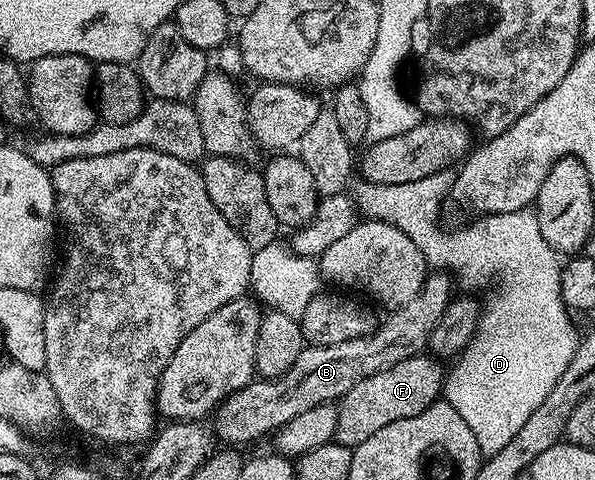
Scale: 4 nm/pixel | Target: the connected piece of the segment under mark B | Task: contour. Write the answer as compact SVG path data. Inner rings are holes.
M429 272L422 283L422 291L418 291L410 303L395 306L389 312L392 314L381 325L379 322L371 333L342 343L305 347L298 359L294 359L290 371L281 377L249 381L246 387L221 401L215 410L217 438L228 447L248 445L267 433L268 436L275 434L276 430L288 425L294 415L302 415L302 411L310 411L310 407L339 402L354 383L362 383L362 379L378 375L378 371L394 367L394 363L402 363L402 359L421 356L427 350L430 331L434 331L438 319L442 319L442 311L446 311L454 297L452 289L454 282L449 274Z

